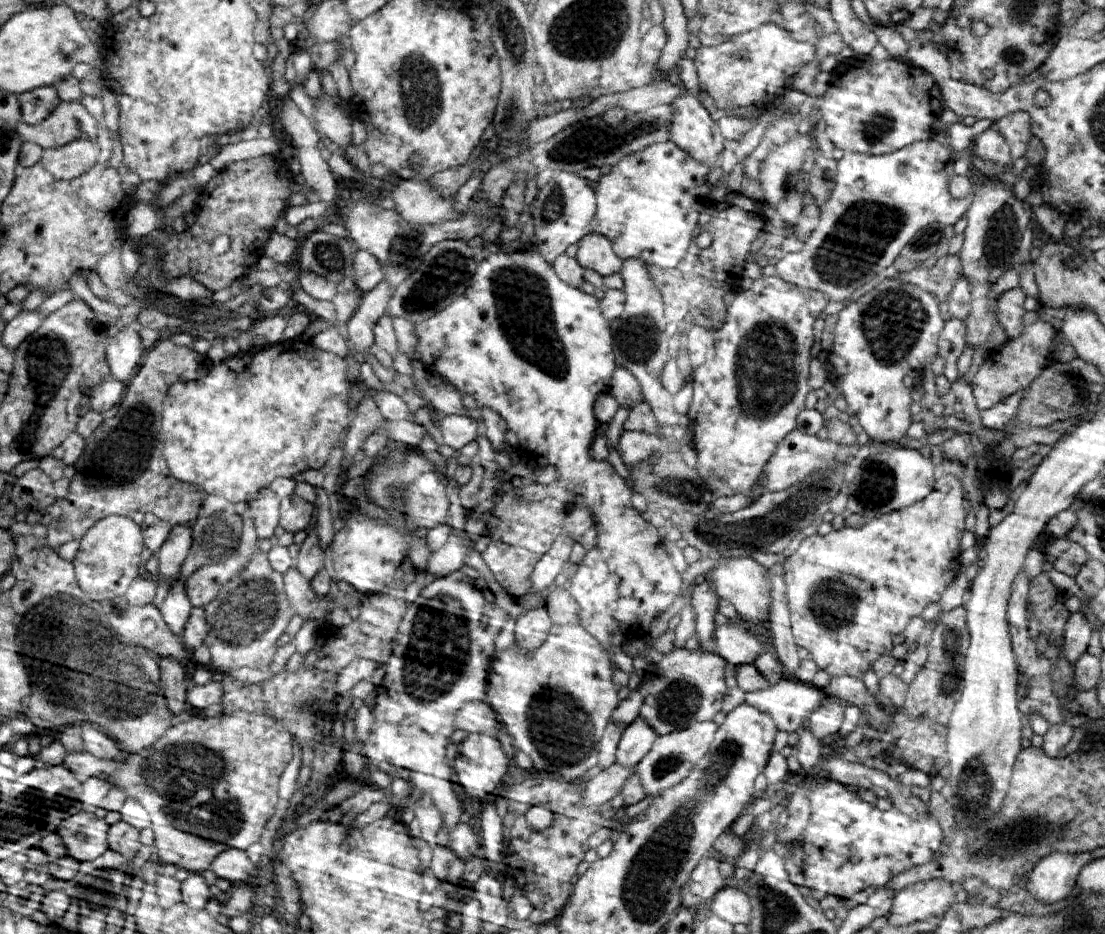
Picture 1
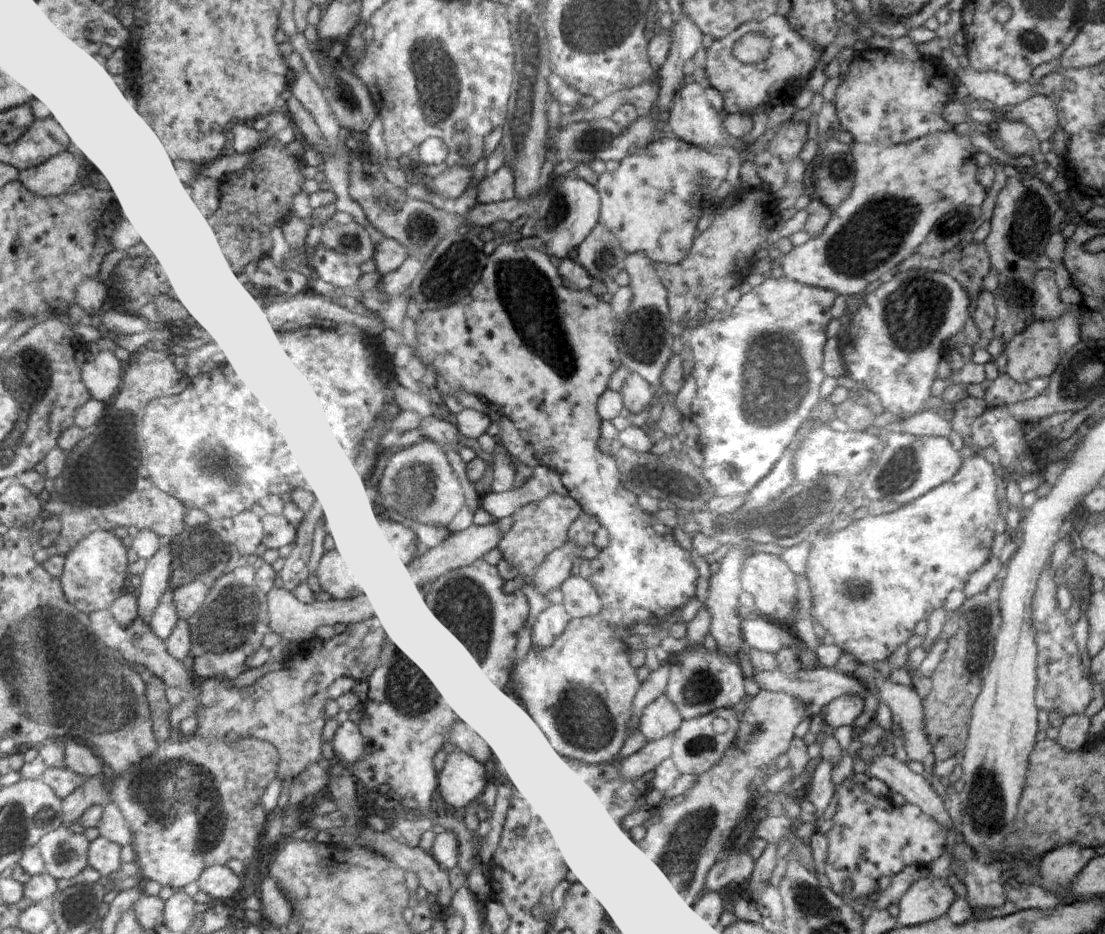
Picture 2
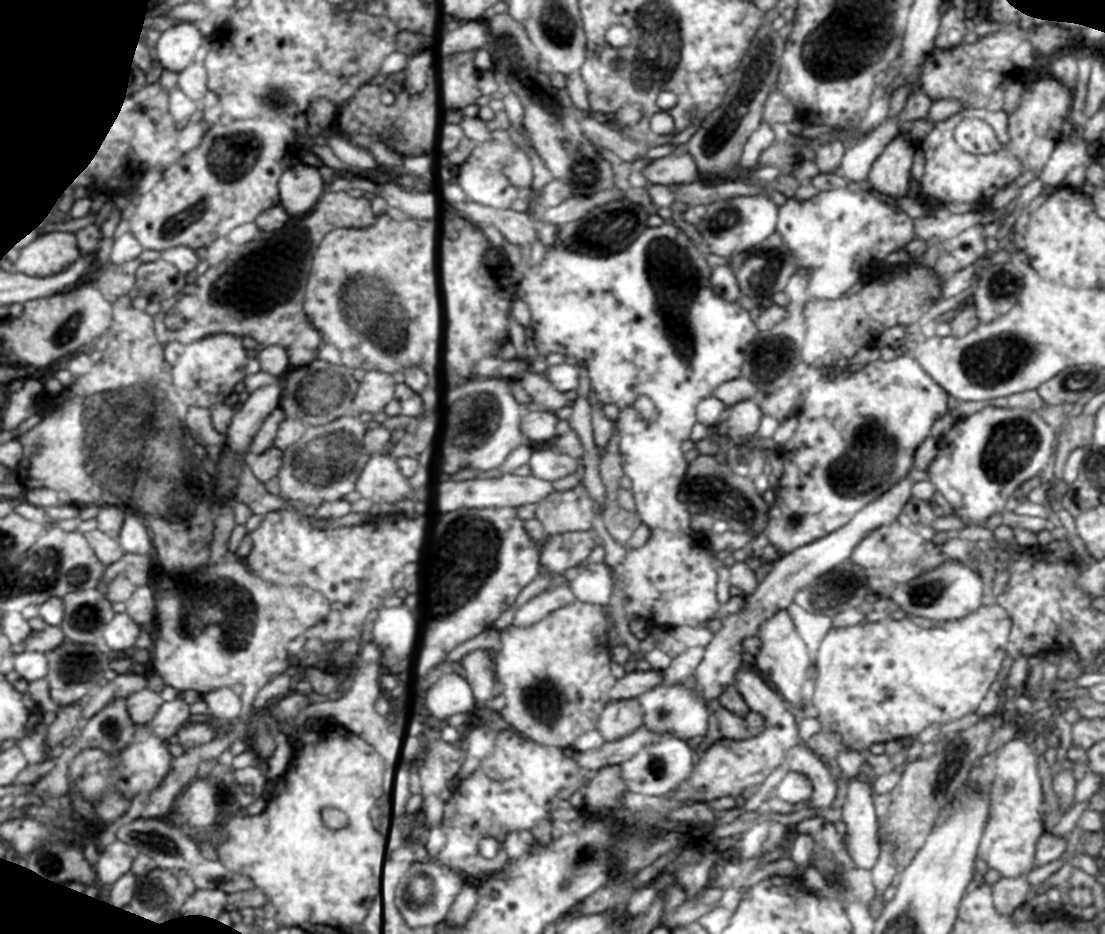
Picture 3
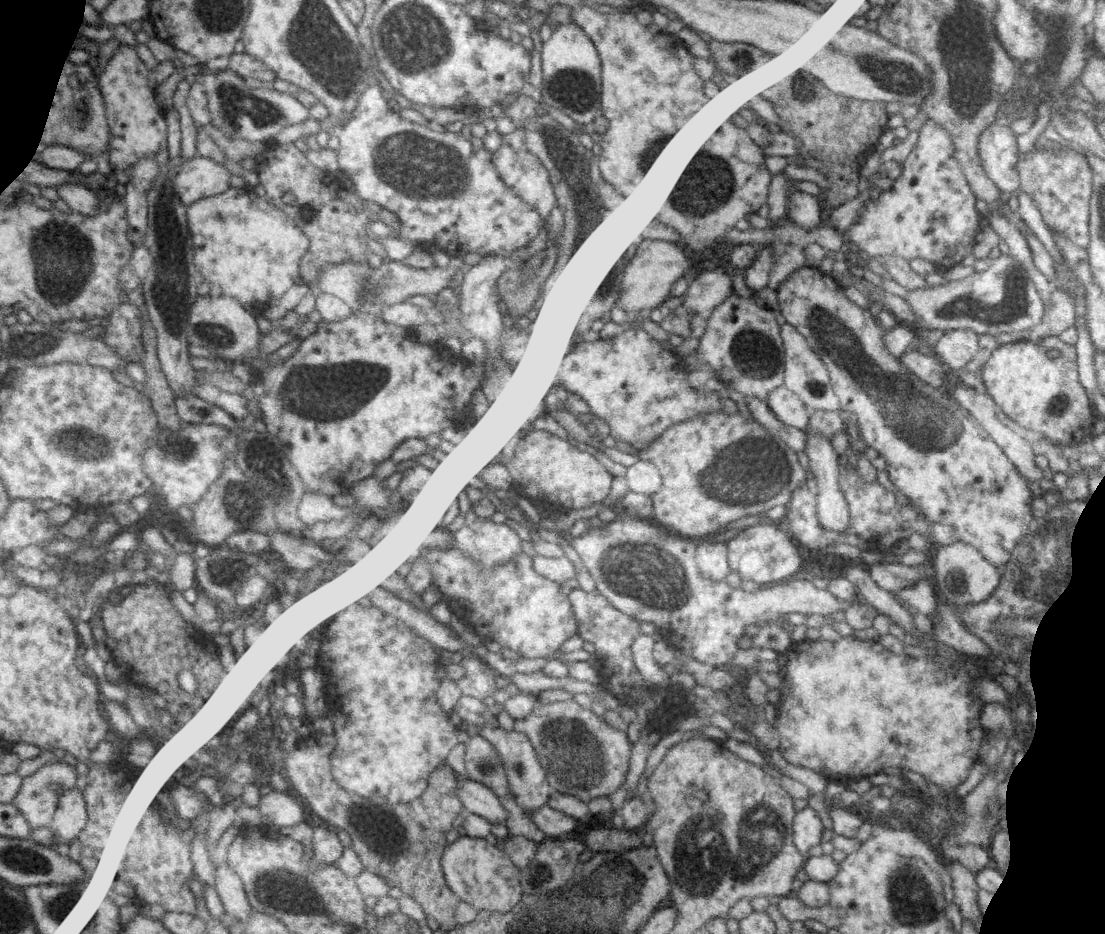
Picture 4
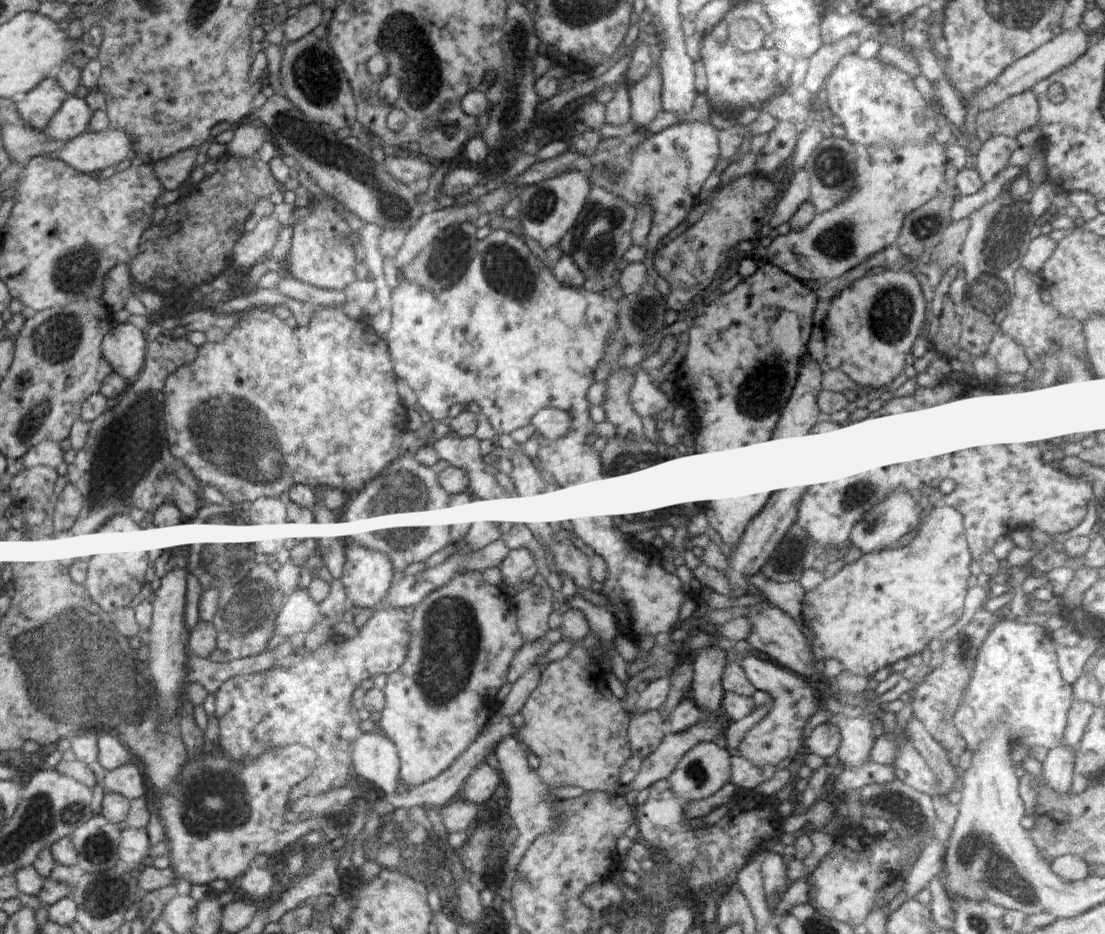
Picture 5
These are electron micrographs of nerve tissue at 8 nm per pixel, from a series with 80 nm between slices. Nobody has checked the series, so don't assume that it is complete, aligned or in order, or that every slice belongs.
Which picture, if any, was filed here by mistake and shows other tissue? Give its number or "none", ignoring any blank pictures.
none

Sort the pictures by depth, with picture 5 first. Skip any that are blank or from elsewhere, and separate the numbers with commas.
5, 3, 2, 1, 4

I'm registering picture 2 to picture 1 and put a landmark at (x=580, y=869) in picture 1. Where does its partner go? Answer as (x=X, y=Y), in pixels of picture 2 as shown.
(x=557, y=886)

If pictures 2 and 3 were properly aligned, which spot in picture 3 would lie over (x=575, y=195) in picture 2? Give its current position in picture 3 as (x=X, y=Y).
(x=755, y=203)

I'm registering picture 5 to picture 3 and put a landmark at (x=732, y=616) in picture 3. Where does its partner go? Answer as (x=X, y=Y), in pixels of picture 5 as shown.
(x=708, y=610)

